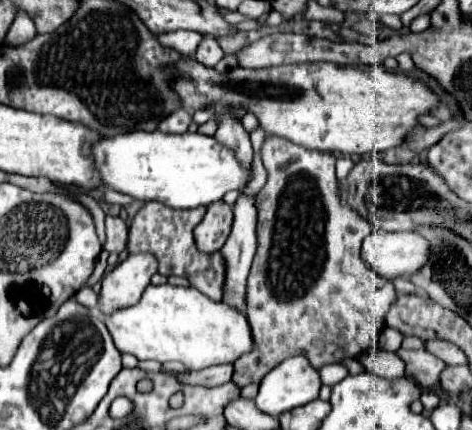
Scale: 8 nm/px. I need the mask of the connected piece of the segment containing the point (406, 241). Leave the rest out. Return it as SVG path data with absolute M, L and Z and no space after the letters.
M375 231L363 241L363 257L373 267L373 271L393 281L401 275L413 275L423 265L427 265L427 257L431 251L431 243L419 233L383 233Z

